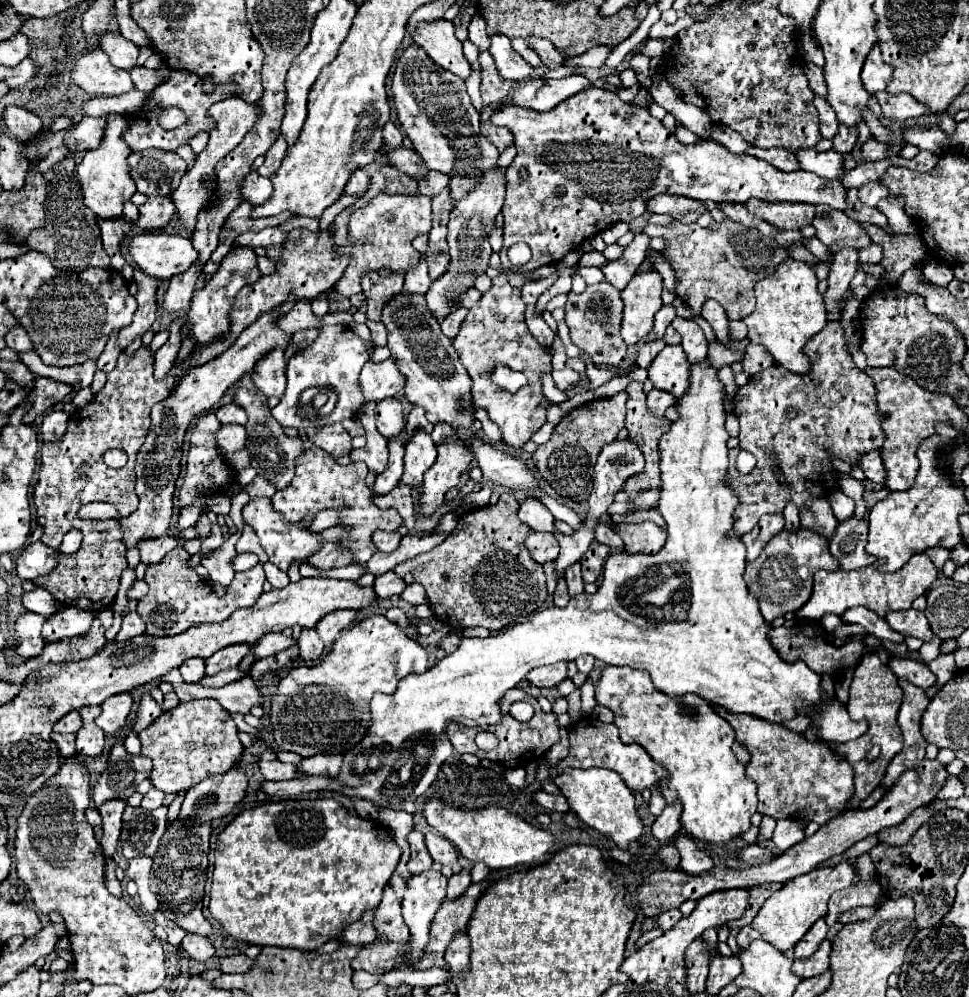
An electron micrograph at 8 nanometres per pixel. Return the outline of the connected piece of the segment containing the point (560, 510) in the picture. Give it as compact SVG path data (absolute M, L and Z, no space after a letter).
M528 490L528 496L539 499L551 512L556 520L563 521L571 526L571 528L580 528L582 520L569 507L560 504L555 499L546 496L542 491Z

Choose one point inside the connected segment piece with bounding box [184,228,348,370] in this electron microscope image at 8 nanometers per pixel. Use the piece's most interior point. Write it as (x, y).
(310, 266)

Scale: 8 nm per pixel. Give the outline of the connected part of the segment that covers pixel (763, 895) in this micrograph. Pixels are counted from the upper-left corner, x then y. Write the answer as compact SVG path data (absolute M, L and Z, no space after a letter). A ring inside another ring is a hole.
M758 884L758 886L750 888L750 906L748 906L748 910L744 912L744 916L742 916L740 920L732 920L732 922L736 922L734 928L744 928L744 926L748 926L748 924L752 922L752 918L754 918L754 916L758 914L758 910L762 908L764 900L770 896L770 892L768 892L770 886L772 886L772 884Z

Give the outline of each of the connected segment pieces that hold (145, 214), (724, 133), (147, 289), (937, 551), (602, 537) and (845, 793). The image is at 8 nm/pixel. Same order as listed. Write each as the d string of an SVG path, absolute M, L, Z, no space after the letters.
M152 196L140 206L140 220L136 222L142 230L162 230L174 216L174 204L170 196Z
M716 126L714 132L712 132L712 140L720 142L722 146L726 146L734 154L742 154L742 152L746 152L746 150L752 148L750 144L746 144L742 140L742 136L738 132L734 132L734 130L726 128L726 126Z
M135 268L133 273L133 281L138 282L140 290L136 296L138 302L138 310L136 316L132 320L132 324L128 324L128 328L122 328L118 332L118 346L124 350L136 336L142 336L144 332L148 332L156 320L156 286L159 281L155 278L148 278L148 275L142 273L140 268Z
M928 548L928 552L924 552L934 564L936 564L936 568L940 570L942 566L944 566L944 562L948 560L948 548Z
M599 523L598 526L596 526L594 532L595 539L601 544L609 546L612 550L624 547L622 539L614 532L611 527Z
M716 708L716 714L724 716L724 720L732 724L732 728L736 730L736 740L750 752L746 776L758 784L760 814L768 814L776 820L808 816L808 820L812 822L826 824L838 812L846 810L846 800L854 794L854 772L852 772L852 766L844 758L838 758L824 742L814 742L814 744L806 742L802 734L794 734L780 724L766 722L756 716L732 716L732 712L720 712L720 708Z

